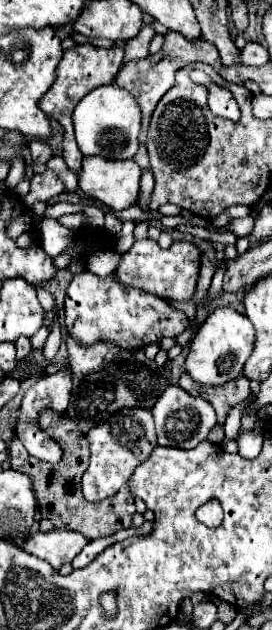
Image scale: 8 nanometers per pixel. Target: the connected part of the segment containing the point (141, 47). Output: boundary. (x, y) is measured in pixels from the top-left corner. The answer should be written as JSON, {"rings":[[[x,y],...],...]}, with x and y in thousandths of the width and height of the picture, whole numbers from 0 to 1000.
{"rings":[[[529,40],[500,59],[485,59],[478,65],[463,65],[456,100],[471,100],[471,94],[529,94],[529,90],[544,90],[544,71],[551,71],[559,59],[566,59],[559,43]]]}

